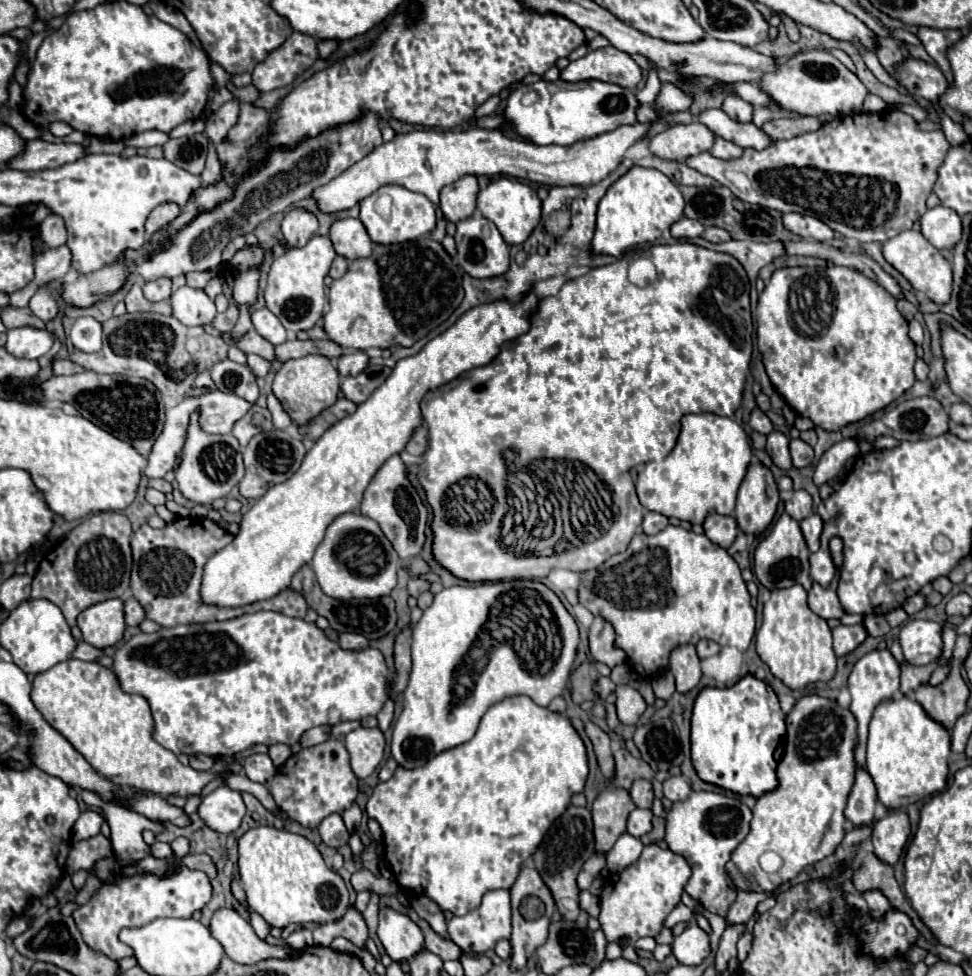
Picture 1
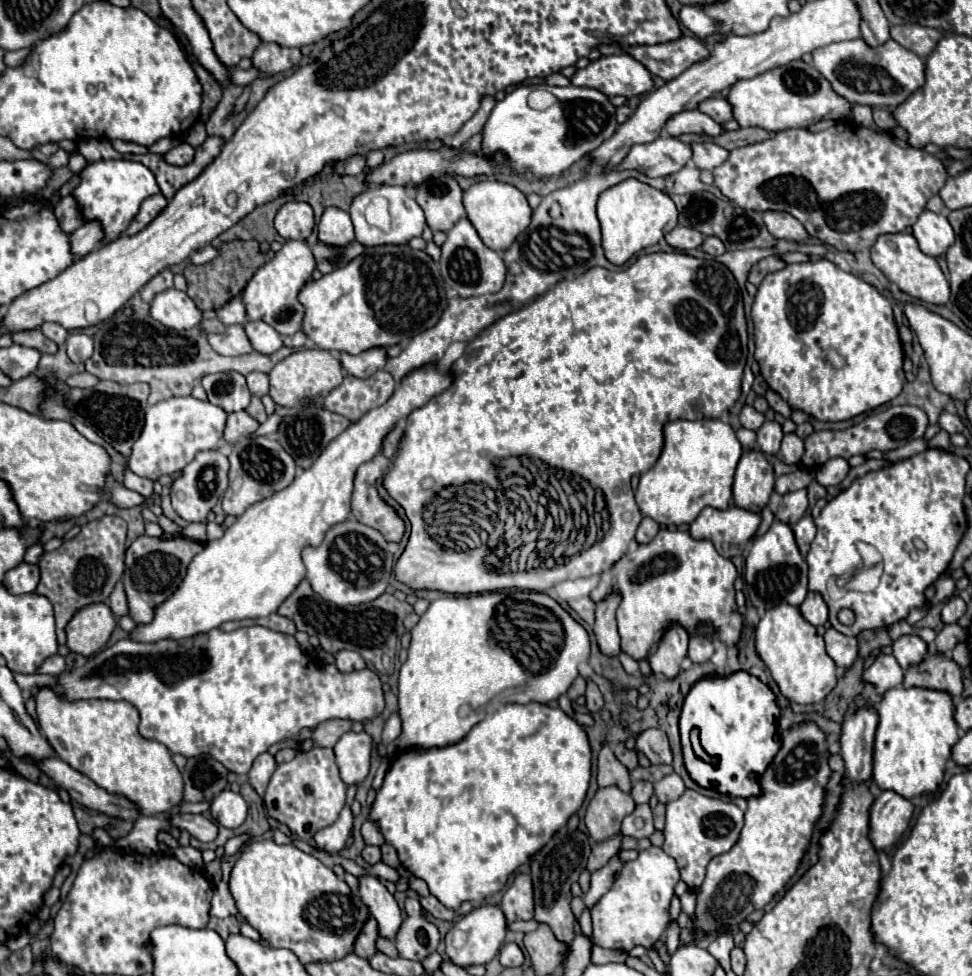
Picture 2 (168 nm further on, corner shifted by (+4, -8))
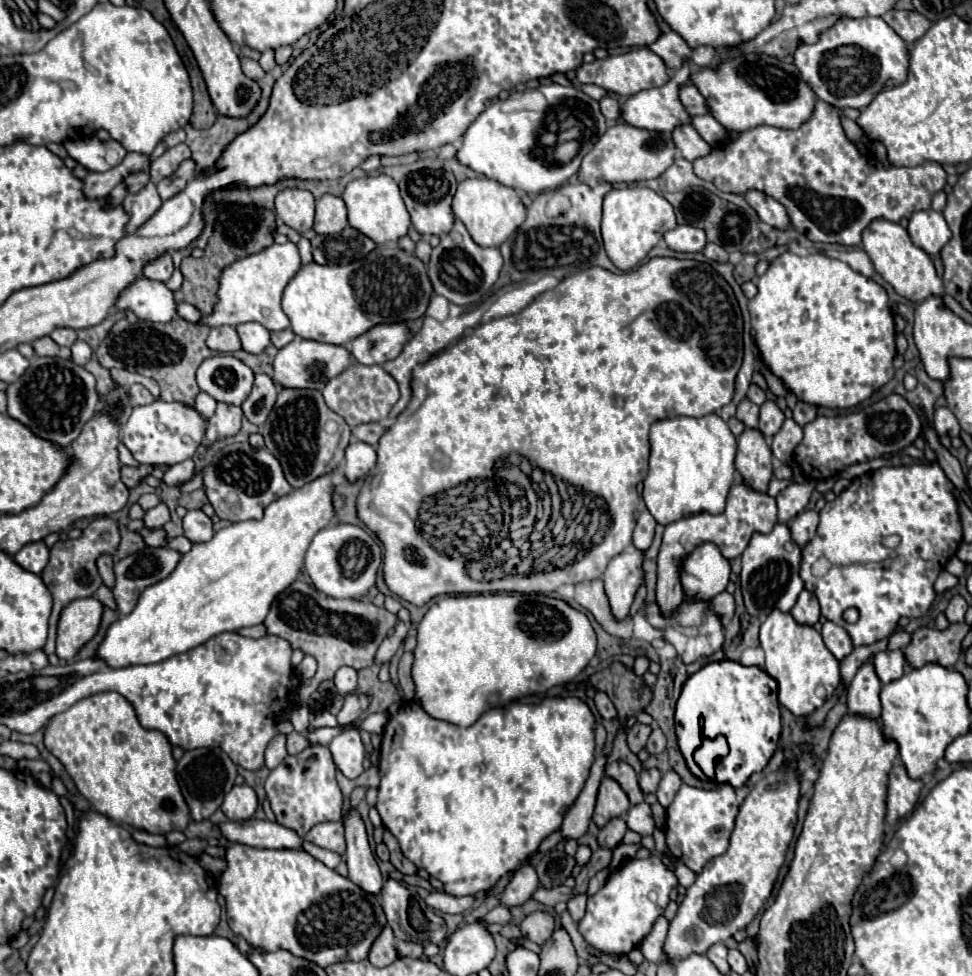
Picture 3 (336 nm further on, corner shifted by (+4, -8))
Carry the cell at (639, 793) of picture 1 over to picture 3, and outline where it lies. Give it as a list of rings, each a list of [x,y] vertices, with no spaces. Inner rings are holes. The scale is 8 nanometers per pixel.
[[[646,769],[640,773],[640,789],[644,795],[656,793],[658,783],[660,783],[660,771],[658,769]]]

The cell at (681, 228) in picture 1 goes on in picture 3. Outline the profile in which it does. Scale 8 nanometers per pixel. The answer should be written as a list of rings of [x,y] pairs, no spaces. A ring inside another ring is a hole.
[[[678,225],[672,231],[664,235],[664,241],[672,251],[682,251],[682,253],[696,253],[702,251],[706,245],[706,235],[704,231],[690,227],[690,225]]]

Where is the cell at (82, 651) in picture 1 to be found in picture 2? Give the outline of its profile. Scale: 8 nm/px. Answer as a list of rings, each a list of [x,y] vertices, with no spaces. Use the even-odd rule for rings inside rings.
[[[52,655],[52,657],[48,657],[34,673],[48,673],[48,675],[58,675],[58,673],[62,673],[66,669],[66,663],[64,663],[64,657],[60,657],[60,655]]]

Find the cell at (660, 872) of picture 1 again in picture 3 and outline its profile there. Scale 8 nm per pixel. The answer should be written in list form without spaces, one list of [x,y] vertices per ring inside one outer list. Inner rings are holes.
[[[656,851],[646,859],[630,859],[622,869],[614,871],[606,885],[588,899],[586,915],[578,925],[578,931],[588,945],[614,955],[626,955],[640,945],[644,937],[650,935],[656,919],[668,905],[668,895],[678,879],[672,869],[668,869]]]

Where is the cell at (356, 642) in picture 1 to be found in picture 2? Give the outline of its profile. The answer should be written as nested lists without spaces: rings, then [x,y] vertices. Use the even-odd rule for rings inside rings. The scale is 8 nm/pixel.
[[[340,651],[336,655],[336,669],[340,673],[352,673],[352,671],[360,671],[364,667],[366,667],[366,663],[356,651]]]

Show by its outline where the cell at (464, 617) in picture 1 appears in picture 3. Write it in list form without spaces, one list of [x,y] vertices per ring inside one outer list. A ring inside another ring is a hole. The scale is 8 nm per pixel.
[[[484,593],[443,595],[434,600],[416,627],[418,645],[412,663],[414,699],[430,717],[458,727],[472,727],[488,709],[504,707],[526,695],[548,693],[552,687],[572,681],[596,653],[596,635],[588,617],[560,599],[546,595]]]

